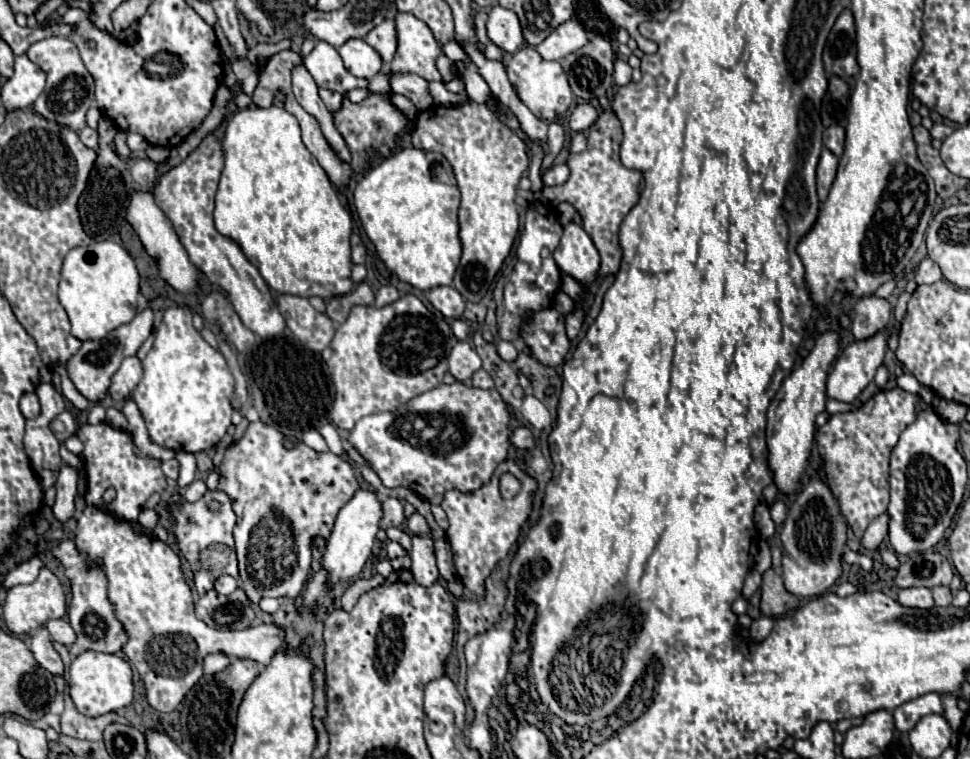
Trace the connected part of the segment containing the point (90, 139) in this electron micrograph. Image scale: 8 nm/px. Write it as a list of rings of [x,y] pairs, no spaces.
[[[84,127],[82,131],[78,131],[78,137],[80,137],[80,141],[82,141],[86,147],[98,151],[98,131],[96,131],[96,129]]]

